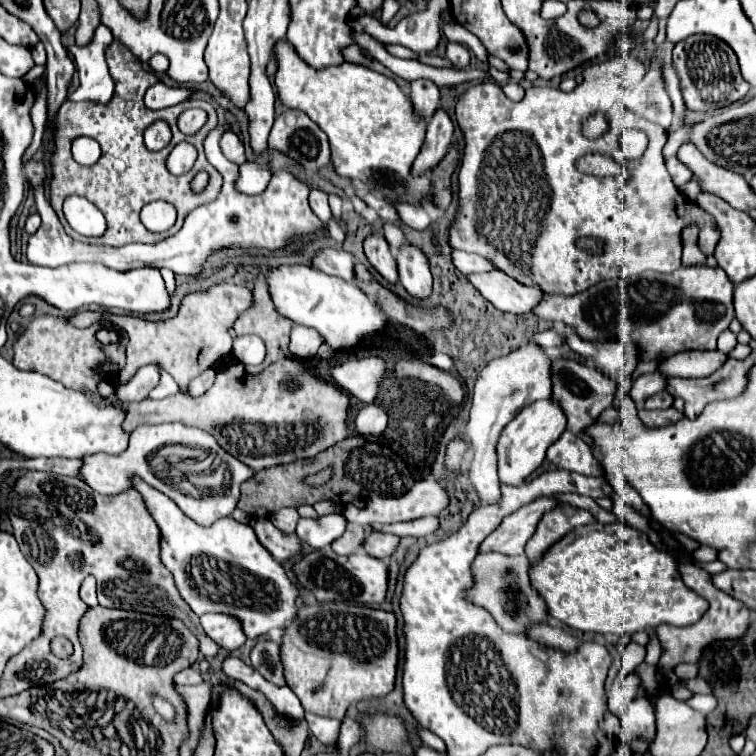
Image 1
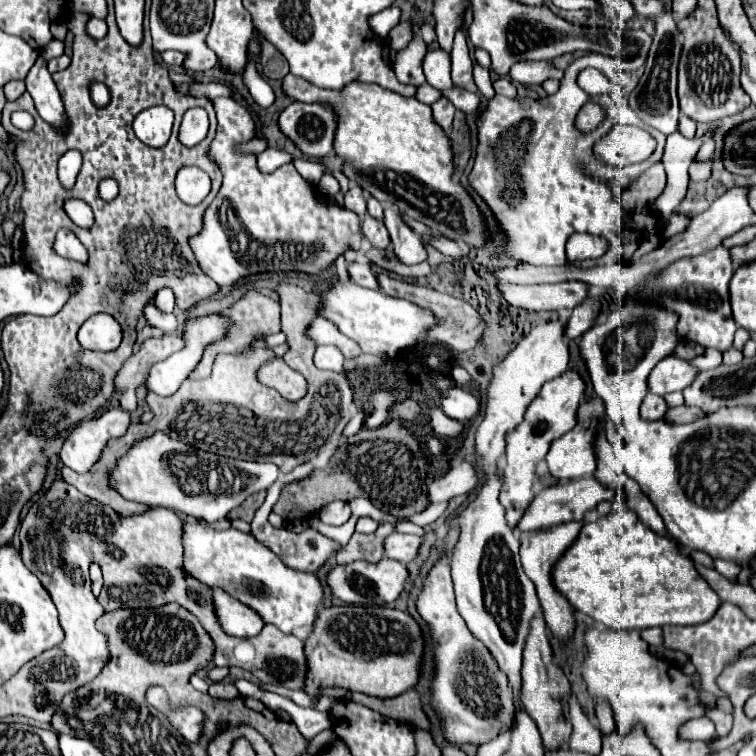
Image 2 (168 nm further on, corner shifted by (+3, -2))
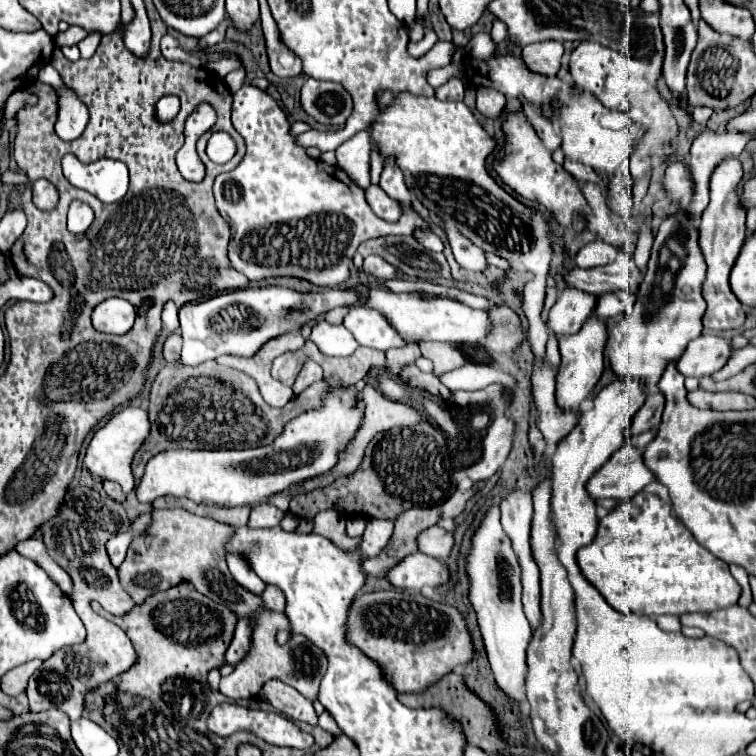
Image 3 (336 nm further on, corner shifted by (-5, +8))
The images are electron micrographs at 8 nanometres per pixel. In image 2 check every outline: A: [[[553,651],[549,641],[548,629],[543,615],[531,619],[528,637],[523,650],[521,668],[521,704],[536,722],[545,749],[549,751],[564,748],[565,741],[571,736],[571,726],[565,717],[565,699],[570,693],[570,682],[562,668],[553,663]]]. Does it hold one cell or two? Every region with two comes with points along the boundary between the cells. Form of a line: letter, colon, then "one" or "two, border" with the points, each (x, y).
A: one

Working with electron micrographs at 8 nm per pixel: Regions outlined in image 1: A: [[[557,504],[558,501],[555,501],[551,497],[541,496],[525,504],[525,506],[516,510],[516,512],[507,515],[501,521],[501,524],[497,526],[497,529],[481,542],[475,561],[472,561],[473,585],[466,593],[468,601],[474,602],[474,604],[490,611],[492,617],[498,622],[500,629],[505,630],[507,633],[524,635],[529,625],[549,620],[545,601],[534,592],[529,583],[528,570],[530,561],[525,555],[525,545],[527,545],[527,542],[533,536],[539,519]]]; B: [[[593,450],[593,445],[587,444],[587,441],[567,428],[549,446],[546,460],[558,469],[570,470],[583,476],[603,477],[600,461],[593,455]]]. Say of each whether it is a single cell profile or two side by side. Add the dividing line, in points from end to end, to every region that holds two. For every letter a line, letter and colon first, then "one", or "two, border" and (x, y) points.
A: two, border (479, 552), (493, 550), (509, 556), (524, 555)
B: one

